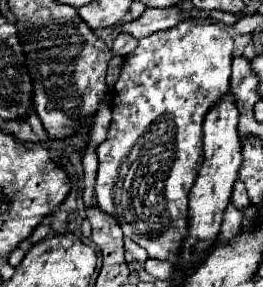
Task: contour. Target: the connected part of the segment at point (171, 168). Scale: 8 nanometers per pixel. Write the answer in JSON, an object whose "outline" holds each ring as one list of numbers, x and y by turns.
{"outline":[[185,20,185,22,177,24,175,28,159,30,159,32,149,34,147,38,141,38,139,46,123,62,123,70,121,70,119,80,115,82,115,92,113,92,113,118,111,118,109,134,107,134,107,140,97,146,99,170,97,170,97,182,95,182,95,200,101,210,115,216,115,220,119,222,119,226,127,238,135,240,141,248,147,250,149,258,167,260,173,264,181,262,181,242,183,242,183,238,187,238,187,196,189,196,189,190,191,190,195,176,201,168,203,118,207,114,207,108,215,106,215,102,219,102,229,90,229,76,231,76,231,66,229,66,231,62,229,60,233,60,233,40,225,28,221,28,209,20]]}

